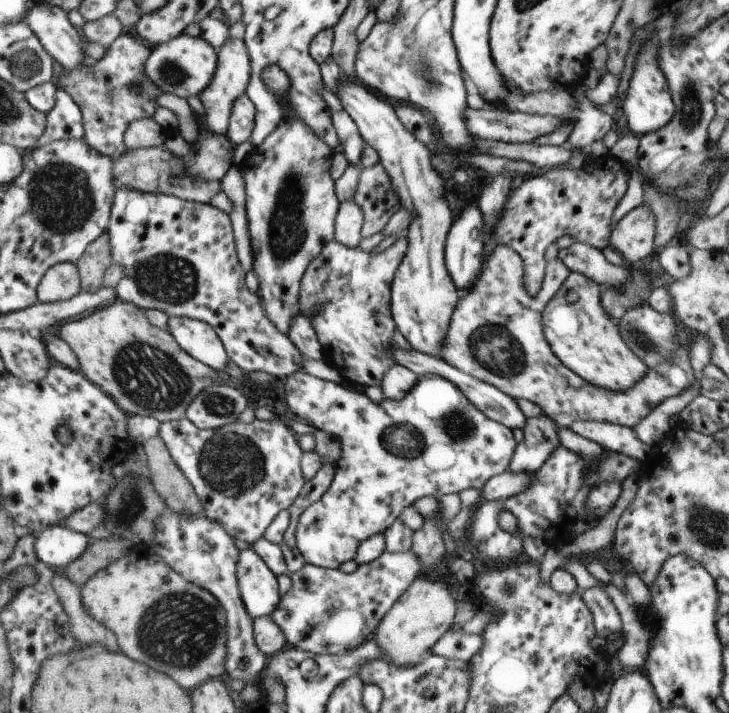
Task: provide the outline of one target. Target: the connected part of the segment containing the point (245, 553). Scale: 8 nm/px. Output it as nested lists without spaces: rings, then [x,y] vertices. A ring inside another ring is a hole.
[[[251,546],[239,551],[236,578],[244,608],[251,618],[271,615],[280,602],[277,576]]]

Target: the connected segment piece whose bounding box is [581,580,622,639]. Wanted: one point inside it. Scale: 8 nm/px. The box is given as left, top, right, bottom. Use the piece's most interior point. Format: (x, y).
(607, 622)

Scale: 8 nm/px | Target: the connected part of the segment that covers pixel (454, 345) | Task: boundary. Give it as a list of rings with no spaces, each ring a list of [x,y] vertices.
[[[504,244],[496,246],[496,250],[492,250],[492,254],[488,254],[488,258],[486,258],[486,264],[484,264],[484,268],[481,268],[480,274],[477,276],[478,282],[475,282],[470,289],[465,292],[461,299],[456,304],[456,308],[452,313],[452,318],[449,322],[448,332],[446,332],[446,336],[444,336],[444,340],[442,342],[442,346],[440,346],[440,358],[445,360],[450,366],[481,380],[482,382],[487,382],[496,388],[508,394],[508,396],[512,396],[514,400],[528,400],[530,402],[534,402],[542,409],[543,414],[552,418],[556,424],[559,425],[560,428],[571,428],[577,421],[598,421],[598,422],[609,422],[612,424],[627,426],[630,428],[634,428],[641,420],[644,420],[646,416],[648,416],[663,400],[667,398],[672,398],[673,396],[680,396],[684,390],[688,390],[694,382],[696,382],[697,374],[694,372],[691,362],[690,362],[690,340],[688,340],[688,334],[686,334],[686,330],[684,330],[685,324],[682,321],[679,321],[680,324],[680,346],[676,348],[676,352],[674,352],[674,356],[668,360],[668,362],[664,362],[664,364],[658,364],[655,369],[649,368],[647,375],[636,384],[636,386],[632,386],[632,388],[628,388],[628,390],[624,390],[624,392],[612,392],[612,390],[604,390],[604,388],[598,388],[598,386],[594,386],[589,382],[585,382],[585,380],[578,376],[575,372],[572,372],[570,368],[564,366],[563,362],[560,362],[560,359],[552,352],[552,348],[548,342],[546,342],[546,338],[544,336],[544,326],[542,326],[542,313],[544,312],[544,308],[552,298],[560,286],[564,284],[566,278],[571,273],[569,268],[560,260],[548,260],[547,266],[545,268],[544,280],[542,280],[542,286],[540,286],[540,290],[536,292],[535,295],[528,294],[528,288],[524,286],[524,260],[520,254],[516,252],[513,248],[506,246]]]

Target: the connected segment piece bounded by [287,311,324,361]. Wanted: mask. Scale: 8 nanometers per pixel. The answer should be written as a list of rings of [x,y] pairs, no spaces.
[[[300,311],[300,314],[292,320],[292,326],[288,334],[292,344],[298,347],[305,359],[324,361],[322,346],[317,338],[316,331],[312,328],[310,316]]]

